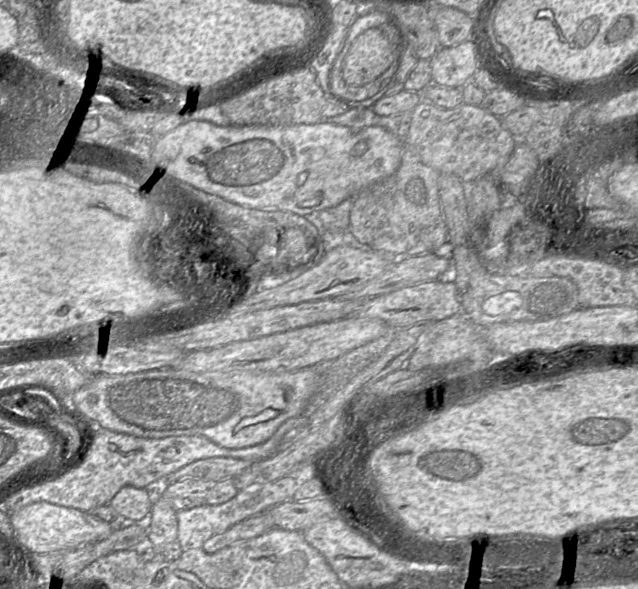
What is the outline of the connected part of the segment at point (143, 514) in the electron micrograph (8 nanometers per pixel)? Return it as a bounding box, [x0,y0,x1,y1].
[109,486,154,523]

